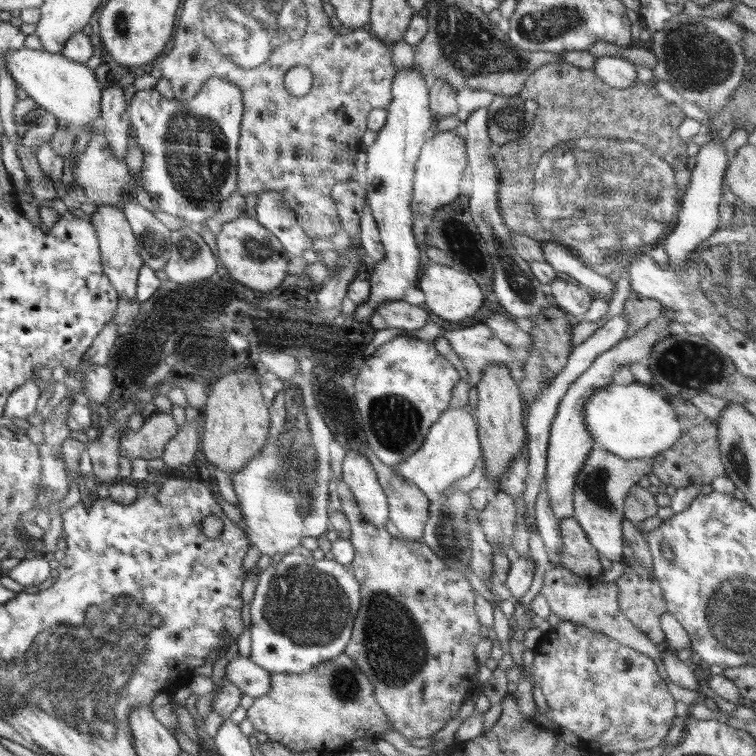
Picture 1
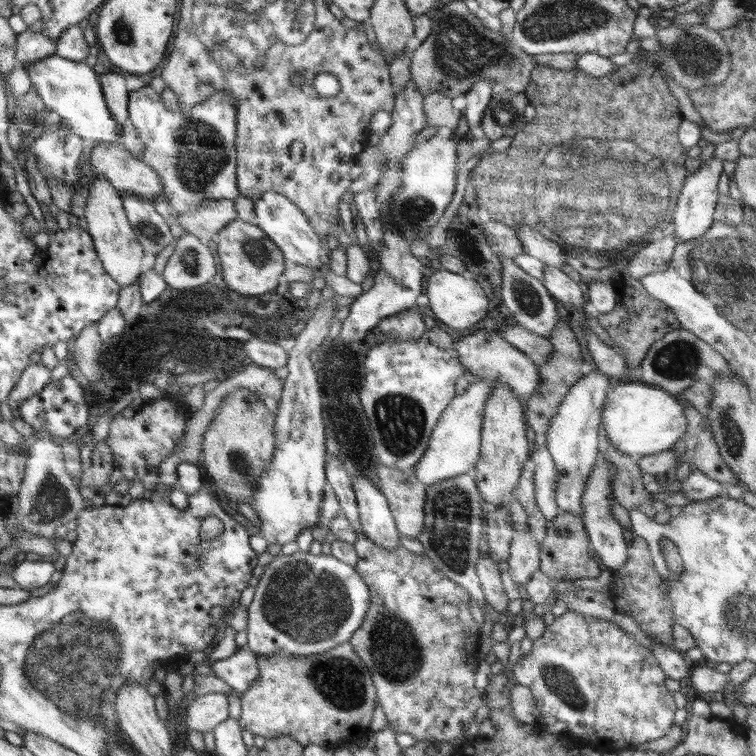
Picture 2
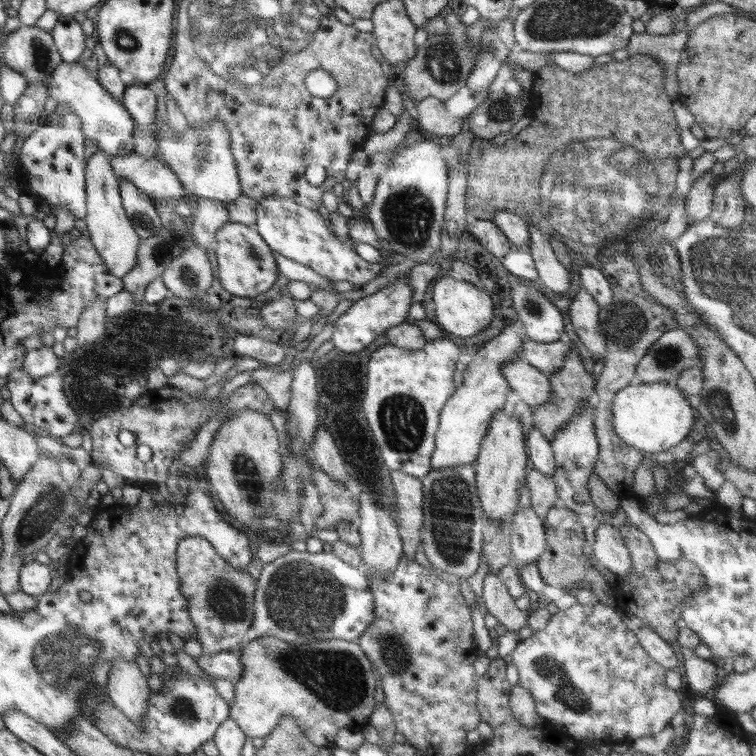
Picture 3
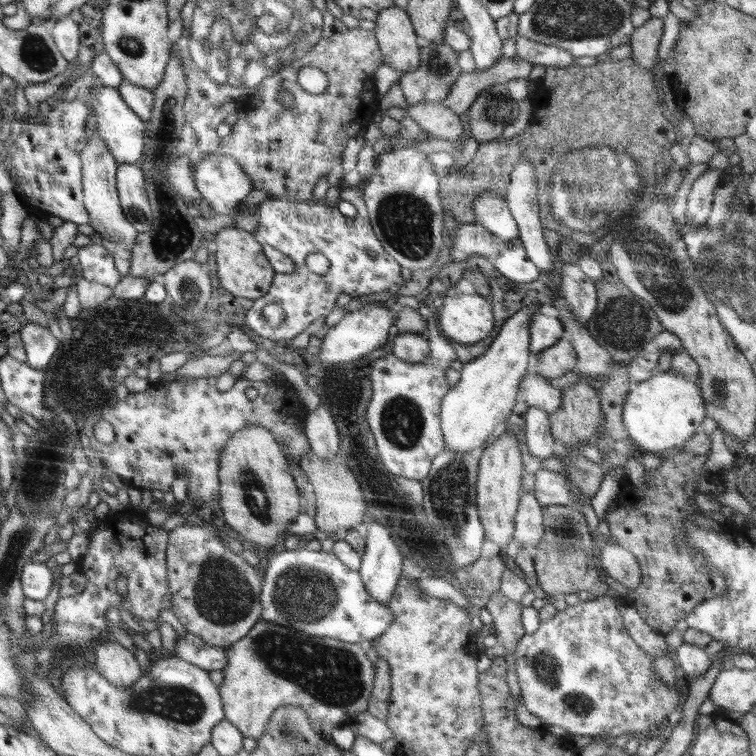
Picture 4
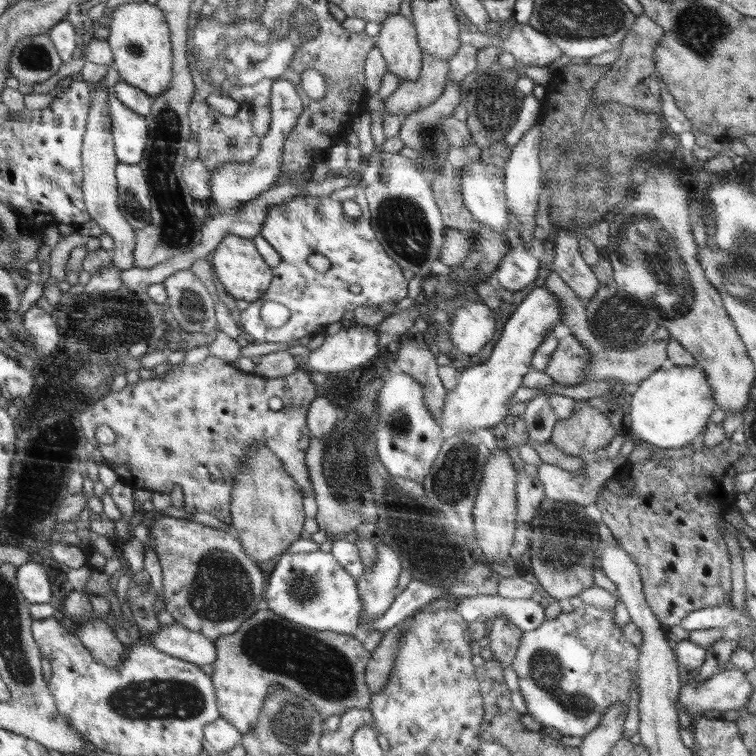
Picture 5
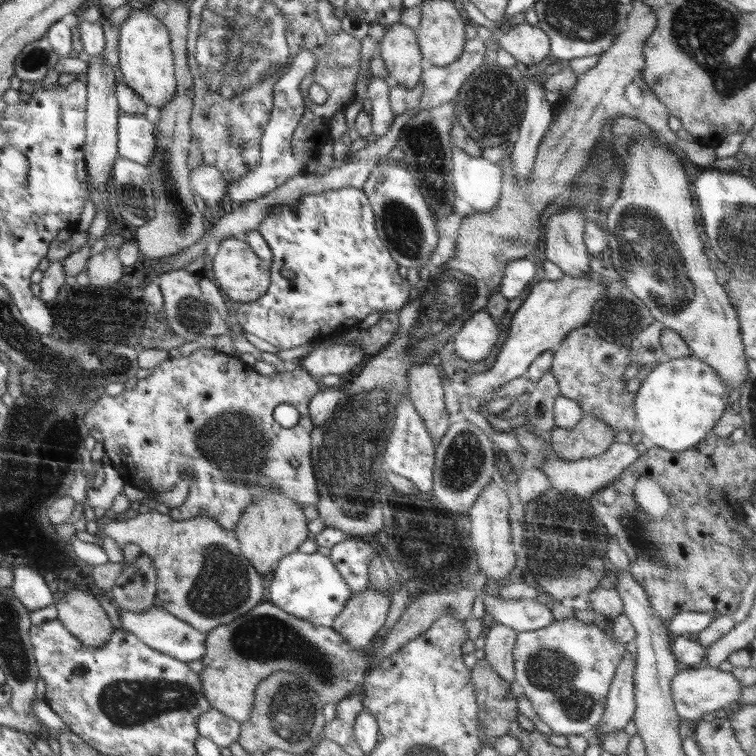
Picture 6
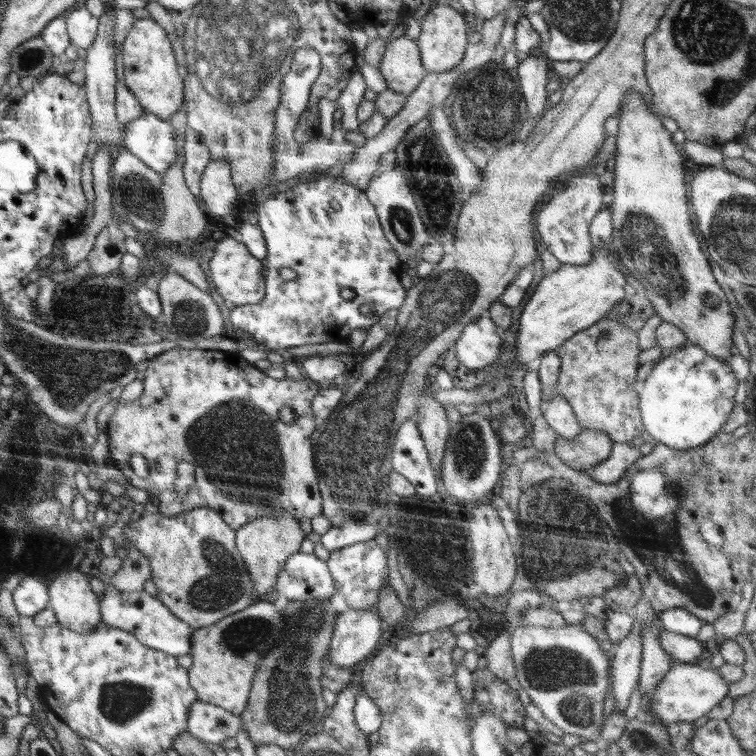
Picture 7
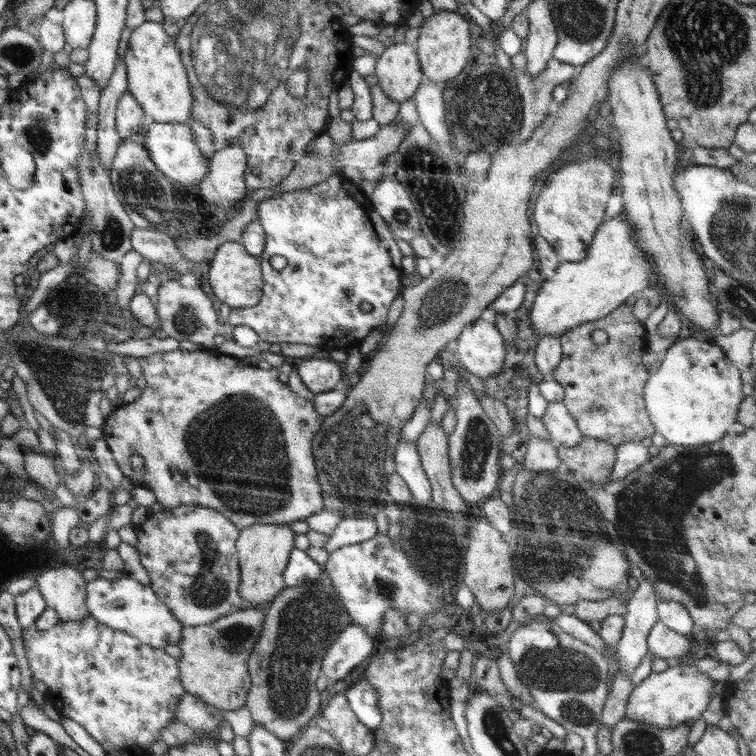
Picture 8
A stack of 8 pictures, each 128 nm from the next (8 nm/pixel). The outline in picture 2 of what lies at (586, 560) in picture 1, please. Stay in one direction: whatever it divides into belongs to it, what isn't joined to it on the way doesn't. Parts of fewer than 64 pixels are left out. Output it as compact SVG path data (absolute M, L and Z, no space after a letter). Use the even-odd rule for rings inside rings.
M562 511L552 522L547 522L547 533L540 544L539 569L553 580L596 578L604 567L595 557L590 546L589 536L580 515Z

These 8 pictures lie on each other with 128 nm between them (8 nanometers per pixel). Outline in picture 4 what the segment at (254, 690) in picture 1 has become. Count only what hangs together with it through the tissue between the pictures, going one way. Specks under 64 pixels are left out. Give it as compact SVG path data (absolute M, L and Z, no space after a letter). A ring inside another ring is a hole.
M191 632L176 637L174 656L207 671L222 670L228 664L224 648L212 646Z

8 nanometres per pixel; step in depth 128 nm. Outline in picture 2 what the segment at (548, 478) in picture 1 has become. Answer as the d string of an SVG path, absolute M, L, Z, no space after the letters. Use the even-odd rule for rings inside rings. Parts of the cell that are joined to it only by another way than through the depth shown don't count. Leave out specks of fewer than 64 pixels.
M598 368L583 376L558 407L558 413L549 423L545 446L552 456L558 473L555 486L555 501L559 511L582 514L582 499L589 474L597 462L598 426L600 414L606 405L607 390L610 386L605 373Z

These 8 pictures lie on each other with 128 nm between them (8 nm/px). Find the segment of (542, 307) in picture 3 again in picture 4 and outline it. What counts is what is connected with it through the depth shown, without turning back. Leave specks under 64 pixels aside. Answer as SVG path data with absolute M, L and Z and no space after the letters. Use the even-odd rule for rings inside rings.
M539 308L533 310L531 316L529 349L532 358L536 358L543 350L554 346L563 334L564 328L558 317L546 316Z

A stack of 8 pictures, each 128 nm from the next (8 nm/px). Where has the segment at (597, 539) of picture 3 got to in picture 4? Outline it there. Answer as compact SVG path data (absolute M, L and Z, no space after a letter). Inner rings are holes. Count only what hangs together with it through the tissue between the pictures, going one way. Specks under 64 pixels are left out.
M613 538L606 539L606 545L601 548L600 559L605 572L616 582L620 582L629 590L634 590L640 584L642 574L638 561L631 552L616 543Z

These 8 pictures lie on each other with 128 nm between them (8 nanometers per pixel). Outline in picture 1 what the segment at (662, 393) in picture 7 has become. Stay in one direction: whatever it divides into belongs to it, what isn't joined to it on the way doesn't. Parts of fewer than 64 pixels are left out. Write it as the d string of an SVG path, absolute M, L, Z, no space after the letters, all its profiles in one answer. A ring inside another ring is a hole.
M638 382L628 386L610 385L595 391L594 395L588 399L588 403L584 405L584 426L588 427L586 432L590 432L595 445L600 444L606 451L626 460L654 458L664 450L672 448L680 439L682 428L676 412L672 410L672 406L659 389L654 385Z

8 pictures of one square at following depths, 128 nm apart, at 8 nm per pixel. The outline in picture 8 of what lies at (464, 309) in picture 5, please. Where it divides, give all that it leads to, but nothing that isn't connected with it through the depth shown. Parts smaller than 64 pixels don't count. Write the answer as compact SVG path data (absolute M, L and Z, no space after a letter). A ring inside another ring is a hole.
M478 318L462 329L460 336L453 343L453 352L458 356L460 368L464 368L472 376L488 379L502 370L507 357L505 345L496 325Z

